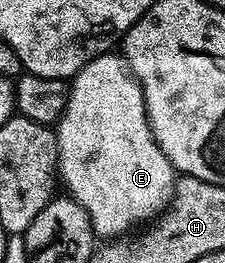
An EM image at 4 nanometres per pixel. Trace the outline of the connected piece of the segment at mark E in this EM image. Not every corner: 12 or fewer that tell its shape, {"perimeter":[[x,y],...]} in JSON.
{"perimeter":[[113,51],[69,81],[56,176],[95,233],[165,212],[176,173]]}

